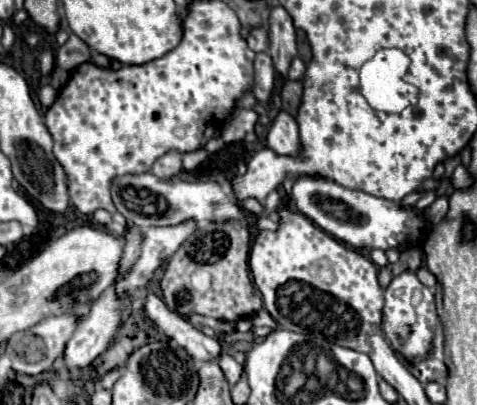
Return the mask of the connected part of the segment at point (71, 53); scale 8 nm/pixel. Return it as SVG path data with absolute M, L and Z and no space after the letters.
M69 35L67 43L61 45L57 53L57 65L65 71L73 71L81 63L87 63L89 59L91 59L89 47L77 35Z

